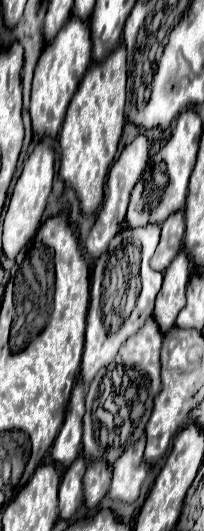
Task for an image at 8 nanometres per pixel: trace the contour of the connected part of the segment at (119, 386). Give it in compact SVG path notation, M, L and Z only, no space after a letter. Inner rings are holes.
M154 318L130 336L114 362L104 366L90 384L86 394L86 414L84 414L84 456L94 460L104 460L114 464L124 448L144 436L146 422L152 414L152 404L156 392L160 392L160 346L162 334ZM104 410L112 416L104 416Z

